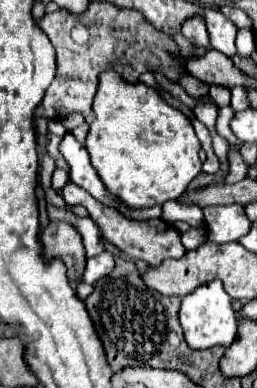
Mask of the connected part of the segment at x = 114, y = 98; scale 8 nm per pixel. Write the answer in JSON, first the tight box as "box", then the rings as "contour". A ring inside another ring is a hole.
{"box":[86,72,202,208],"contour":[[[104,72],[100,78],[98,94],[94,98],[94,120],[86,136],[86,150],[92,158],[100,180],[108,192],[124,200],[130,208],[162,206],[166,200],[176,200],[188,188],[188,184],[200,174],[202,162],[198,158],[200,140],[194,134],[190,120],[170,104],[166,104],[158,92],[146,84],[124,84],[116,72]]]}

